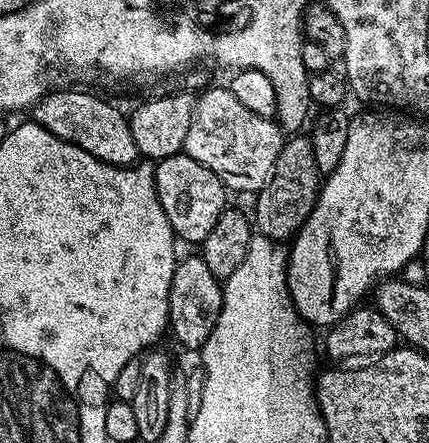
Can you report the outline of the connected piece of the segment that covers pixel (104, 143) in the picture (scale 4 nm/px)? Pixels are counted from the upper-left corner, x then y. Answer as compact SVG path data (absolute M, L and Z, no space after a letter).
M60 89L57 93L48 91L31 106L31 113L31 120L50 131L50 135L58 135L58 139L74 143L82 147L82 151L106 163L125 167L137 164L140 152L134 143L126 113L92 93L83 93L80 89Z

